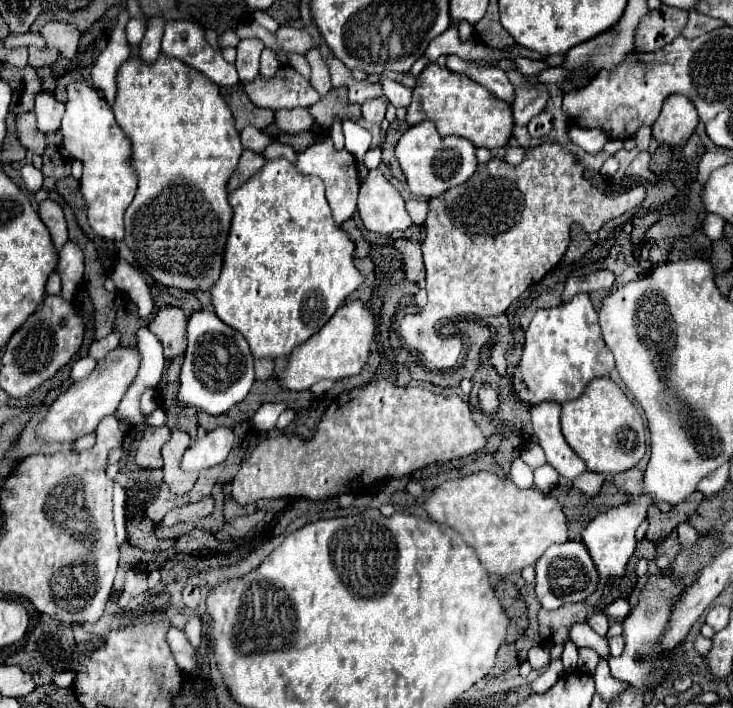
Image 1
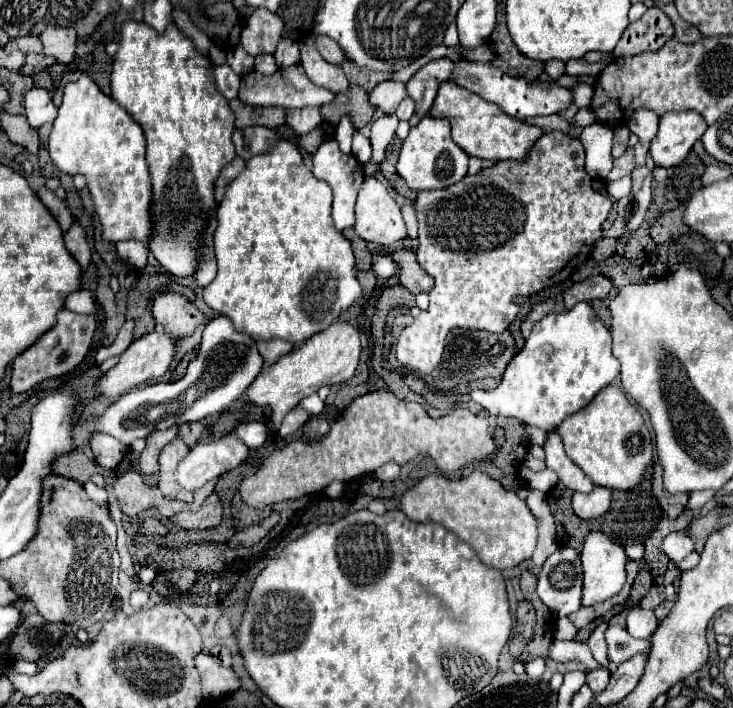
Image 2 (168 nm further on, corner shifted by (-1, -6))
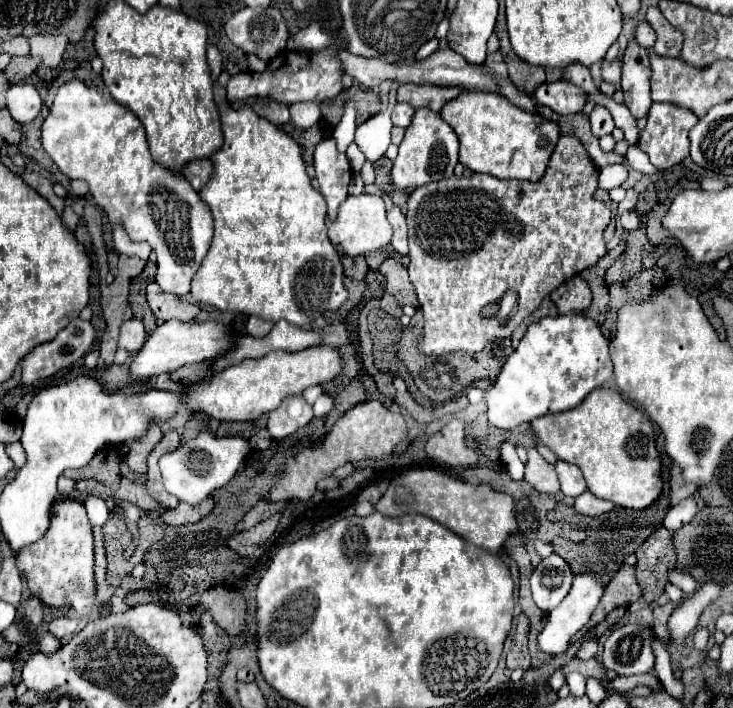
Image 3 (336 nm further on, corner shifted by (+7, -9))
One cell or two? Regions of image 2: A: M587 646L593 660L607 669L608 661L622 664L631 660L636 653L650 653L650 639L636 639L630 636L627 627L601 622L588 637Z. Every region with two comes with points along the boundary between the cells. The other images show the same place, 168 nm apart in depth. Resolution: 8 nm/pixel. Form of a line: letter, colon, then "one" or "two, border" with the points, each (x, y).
A: two, border (609, 624), (604, 633), (606, 653), (609, 659)

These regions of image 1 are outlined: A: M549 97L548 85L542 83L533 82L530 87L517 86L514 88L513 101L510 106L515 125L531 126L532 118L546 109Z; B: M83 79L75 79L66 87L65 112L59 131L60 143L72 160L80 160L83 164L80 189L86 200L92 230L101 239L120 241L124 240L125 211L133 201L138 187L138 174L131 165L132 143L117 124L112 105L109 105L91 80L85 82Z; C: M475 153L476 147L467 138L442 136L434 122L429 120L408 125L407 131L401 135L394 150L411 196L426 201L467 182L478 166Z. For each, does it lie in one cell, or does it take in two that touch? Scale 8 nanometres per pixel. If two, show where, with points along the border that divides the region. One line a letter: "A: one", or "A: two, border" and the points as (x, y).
A: one
B: one
C: one

